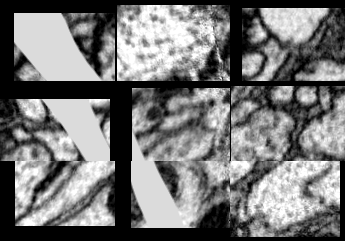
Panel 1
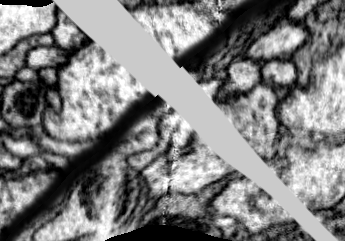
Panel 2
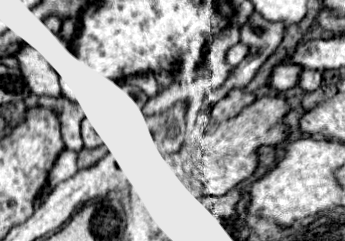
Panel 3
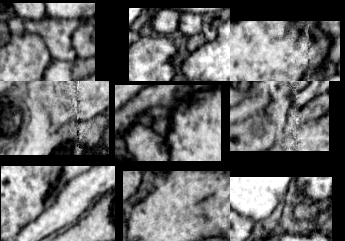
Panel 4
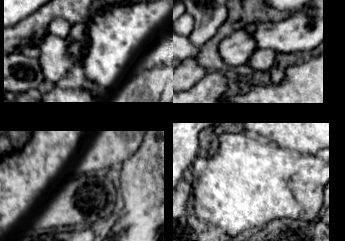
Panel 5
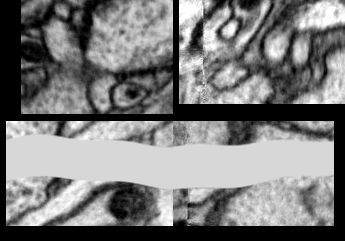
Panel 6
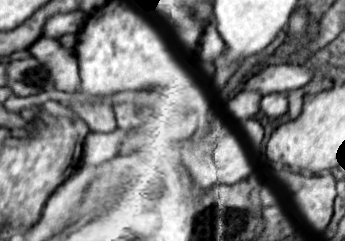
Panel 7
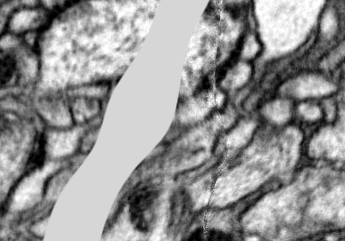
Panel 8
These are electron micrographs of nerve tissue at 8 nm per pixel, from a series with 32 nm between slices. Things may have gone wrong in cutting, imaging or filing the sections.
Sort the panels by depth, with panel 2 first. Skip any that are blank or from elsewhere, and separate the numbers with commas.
2, 8, 7, 1, 4, 3, 6, 5

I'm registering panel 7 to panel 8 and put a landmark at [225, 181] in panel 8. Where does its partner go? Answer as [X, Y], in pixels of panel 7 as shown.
[225, 152]

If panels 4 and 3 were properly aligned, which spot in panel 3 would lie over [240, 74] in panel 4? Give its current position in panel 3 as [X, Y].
[147, 39]

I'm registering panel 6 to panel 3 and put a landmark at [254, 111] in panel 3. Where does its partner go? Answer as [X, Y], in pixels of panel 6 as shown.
[248, 85]

